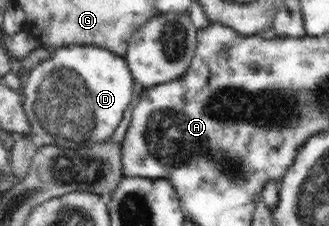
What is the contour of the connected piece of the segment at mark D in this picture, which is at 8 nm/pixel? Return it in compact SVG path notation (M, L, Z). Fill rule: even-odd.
M67 46L37 64L28 76L20 101L37 147L58 145L77 149L111 140L125 111L133 102L136 85L125 58L97 46Z

